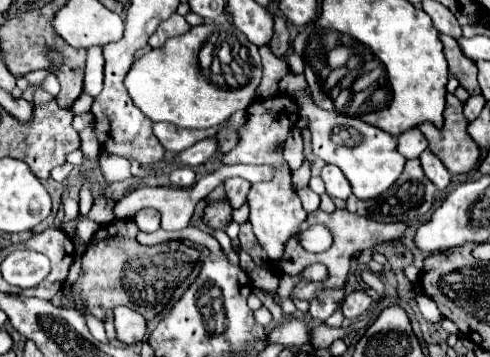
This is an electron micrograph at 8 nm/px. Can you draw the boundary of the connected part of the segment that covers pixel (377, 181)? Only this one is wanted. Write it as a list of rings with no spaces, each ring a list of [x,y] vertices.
[[[294,93],[294,101],[300,107],[300,115],[308,119],[308,129],[312,133],[312,151],[326,163],[340,167],[352,185],[352,193],[360,201],[374,199],[394,185],[404,169],[404,157],[396,151],[396,139],[382,129],[360,121],[358,117],[340,115],[334,111],[324,111],[314,105],[312,97],[306,93]]]

